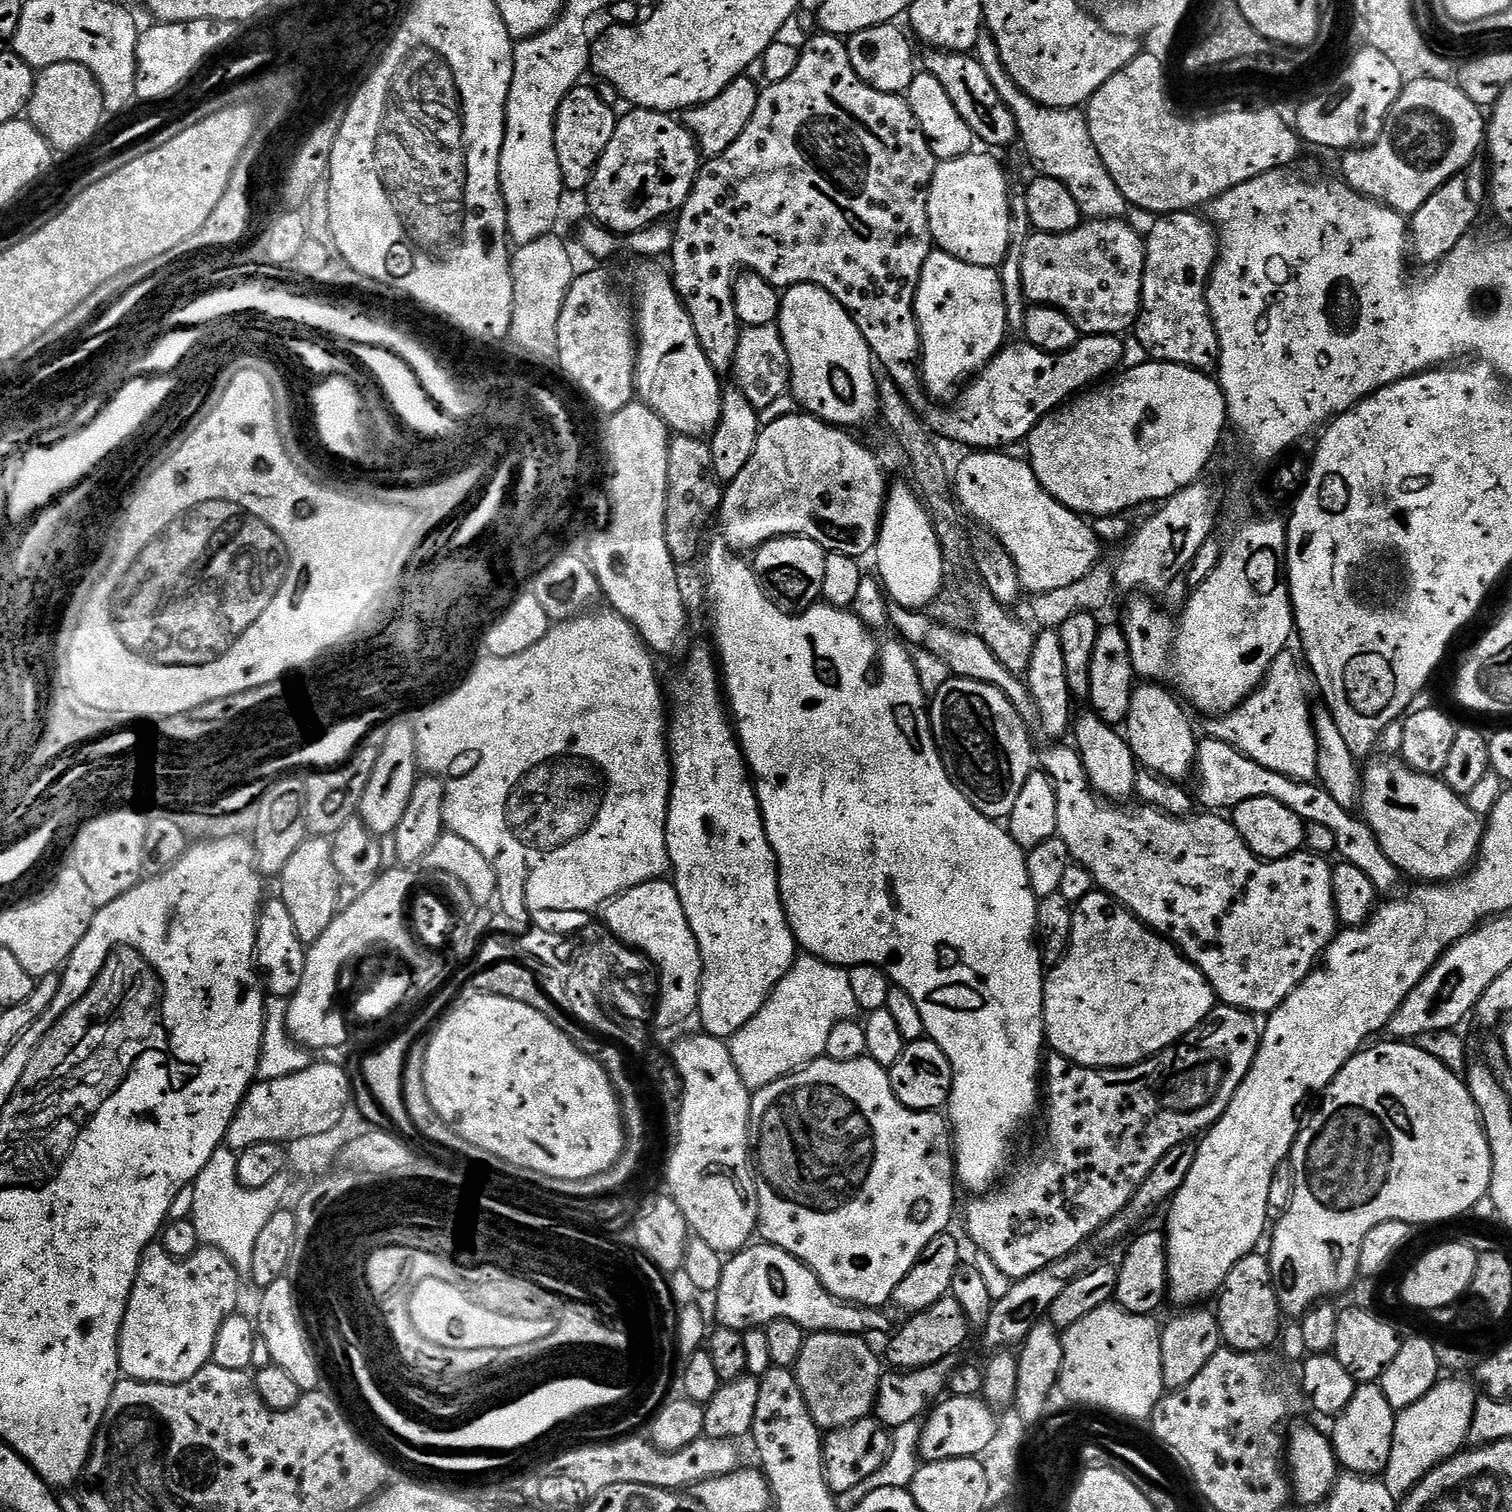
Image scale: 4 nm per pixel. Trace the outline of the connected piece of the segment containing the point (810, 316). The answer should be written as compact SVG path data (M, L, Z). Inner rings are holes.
M795 284L780 297L778 327L788 355L790 392L807 415L845 430L877 419L880 394L874 357L862 330L838 298L816 284Z

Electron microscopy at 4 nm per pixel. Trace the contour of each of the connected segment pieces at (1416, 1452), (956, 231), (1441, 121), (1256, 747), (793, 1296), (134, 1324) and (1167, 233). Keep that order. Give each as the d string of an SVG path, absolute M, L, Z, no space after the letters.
M1441 1378L1436 1381L1430 1394L1426 1394L1426 1398L1418 1398L1414 1406L1397 1411L1394 1446L1390 1446L1390 1462L1386 1462L1386 1470L1382 1473L1384 1485L1390 1494L1398 1498L1407 1496L1424 1475L1438 1467L1443 1460L1452 1459L1468 1444L1470 1418L1474 1418L1478 1392L1464 1380L1467 1379Z
M976 155L959 156L937 163L928 191L930 234L939 251L949 252L962 262L970 262L970 266L999 269L1008 256L1008 247L1012 241L1012 202L1010 191L1008 192L1008 180L994 157Z
M1410 80L1405 83L1404 89L1398 94L1394 106L1390 110L1388 120L1384 123L1384 133L1374 143L1357 147L1343 153L1344 176L1343 183L1353 188L1371 200L1377 200L1387 208L1393 208L1401 214L1417 212L1454 174L1477 159L1476 152L1486 144L1486 116L1482 113L1481 105L1476 104L1461 90L1459 83L1452 80Z
M1292 650L1280 652L1264 681L1251 696L1247 696L1232 712L1209 719L1212 721L1208 724L1207 735L1234 746L1258 762L1258 766L1266 766L1266 770L1274 770L1291 780L1312 782L1317 779L1318 746L1314 712L1311 707L1308 709L1310 676L1301 657L1297 653L1296 656Z
M767 1242L749 1243L741 1252L729 1255L724 1262L722 1282L714 1294L716 1324L745 1333L763 1329L775 1320L789 1320L804 1328L805 1333L841 1332L864 1336L868 1332L889 1331L887 1311L847 1304L830 1294L822 1282L794 1254Z
M149 1246L140 1256L140 1265L136 1271L136 1281L132 1287L124 1321L120 1327L121 1373L129 1380L141 1380L147 1384L181 1384L190 1378L194 1378L194 1374L198 1374L198 1370L202 1370L210 1363L212 1351L214 1350L214 1338L218 1338L218 1330L222 1330L222 1322L226 1322L226 1318L239 1309L236 1307L240 1304L240 1280L242 1280L241 1272L233 1266L230 1258L226 1258L226 1254L222 1254L222 1250L217 1248L201 1246L192 1256L177 1258L164 1251L163 1247Z
M1192 210L1161 215L1157 219L1160 221L1146 232L1140 314L1136 318L1134 333L1153 361L1212 374L1220 366L1220 343L1208 305L1208 280L1212 277L1212 268L1218 263L1218 232L1205 217L1204 221L1196 215L1200 214Z

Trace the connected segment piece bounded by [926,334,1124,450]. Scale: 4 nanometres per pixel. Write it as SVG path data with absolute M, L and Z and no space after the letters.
M1084 334L1075 346L1065 352L1043 352L1027 342L1005 343L1000 353L981 372L977 372L963 385L958 396L960 404L936 406L932 413L927 414L926 423L937 437L945 436L956 444L965 444L968 450L1011 449L1011 444L1016 444L1019 440L1020 443L1027 441L1028 435L1032 433L1034 426L1043 416L1050 415L1077 394L1091 389L1097 382L1111 377L1121 367L1119 364L1124 360L1124 344L1120 340L1123 339L1116 334L1111 336Z

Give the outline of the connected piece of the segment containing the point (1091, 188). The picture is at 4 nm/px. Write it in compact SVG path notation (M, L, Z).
M982 30L978 34L974 55L982 62L982 70L986 70L990 82L994 82L994 90L998 90L1002 102L1010 106L1010 114L1016 119L1019 143L1024 143L1029 158L1036 163L1035 171L1065 184L1085 217L1093 220L1127 217L1130 212L1128 199L1118 186L1114 186L1114 178L1110 178L1102 158L1098 158L1098 150L1090 138L1087 115L1080 108L1047 108L1031 100L1010 78L991 32Z

